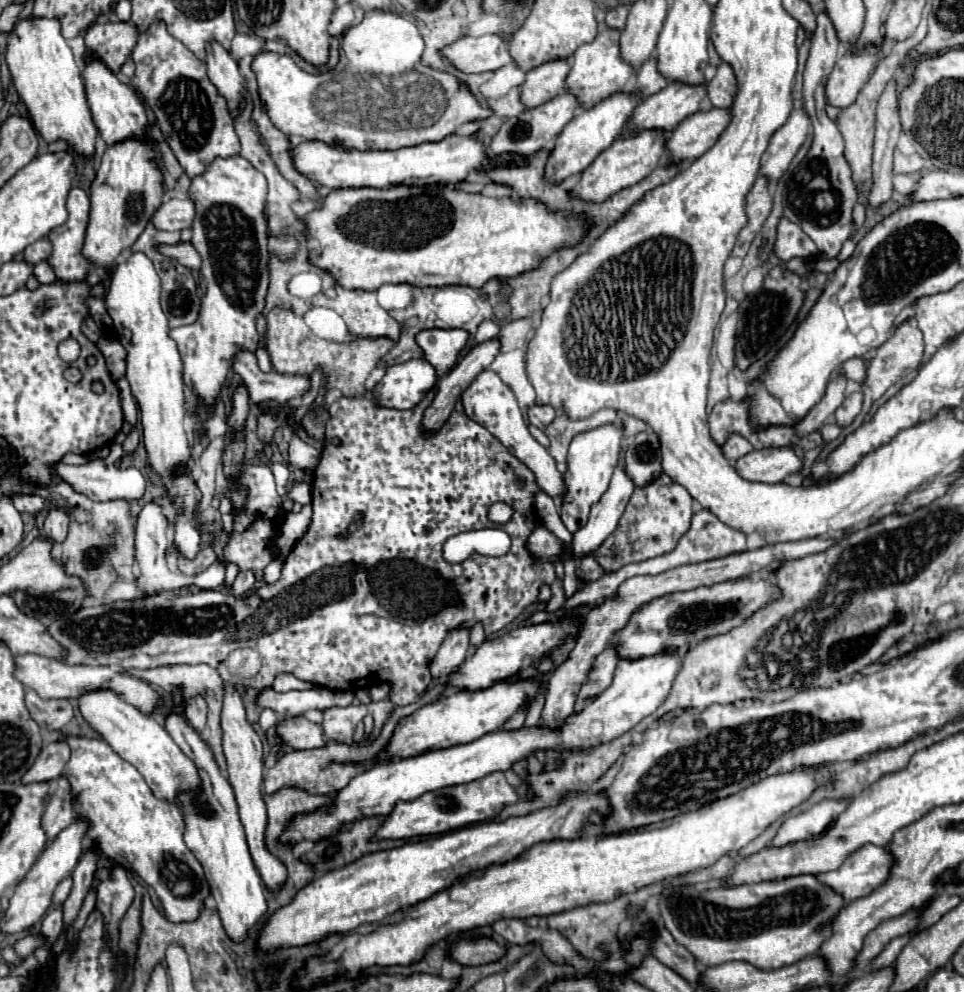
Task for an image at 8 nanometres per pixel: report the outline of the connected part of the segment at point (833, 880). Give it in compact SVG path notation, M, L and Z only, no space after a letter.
M864 845L850 853L844 863L828 873L818 873L816 879L842 895L846 903L870 895L888 879L892 857L884 847Z

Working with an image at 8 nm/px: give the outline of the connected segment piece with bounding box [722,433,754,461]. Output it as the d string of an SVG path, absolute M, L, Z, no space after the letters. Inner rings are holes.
M730 435L728 439L726 439L726 443L722 445L722 449L724 449L724 455L728 455L730 459L740 459L740 457L744 457L744 455L748 455L754 447L742 437L742 435Z

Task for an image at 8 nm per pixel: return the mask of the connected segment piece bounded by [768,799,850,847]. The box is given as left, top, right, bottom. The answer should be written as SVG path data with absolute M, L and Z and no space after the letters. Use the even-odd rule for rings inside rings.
M824 799L800 815L788 817L768 847L786 847L818 839L850 805L850 799Z

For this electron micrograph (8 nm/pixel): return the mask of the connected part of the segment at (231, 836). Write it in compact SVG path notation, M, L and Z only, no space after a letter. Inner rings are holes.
M172 707L172 711L166 715L166 731L178 743L178 747L196 763L204 781L202 793L198 797L194 793L180 795L180 805L184 809L184 819L186 819L186 845L204 867L206 879L212 889L212 897L216 899L216 907L218 907L218 913L228 937L234 943L246 941L248 931L264 917L264 913L268 911L268 905L266 905L262 879L248 853L248 845L246 845L242 823L238 819L238 807L234 803L232 787L218 773L218 765L212 757L212 751L200 739L200 733L194 727L190 727L186 719L182 717L182 707ZM192 801L208 803L214 813L212 815L202 813L198 807L192 805Z

